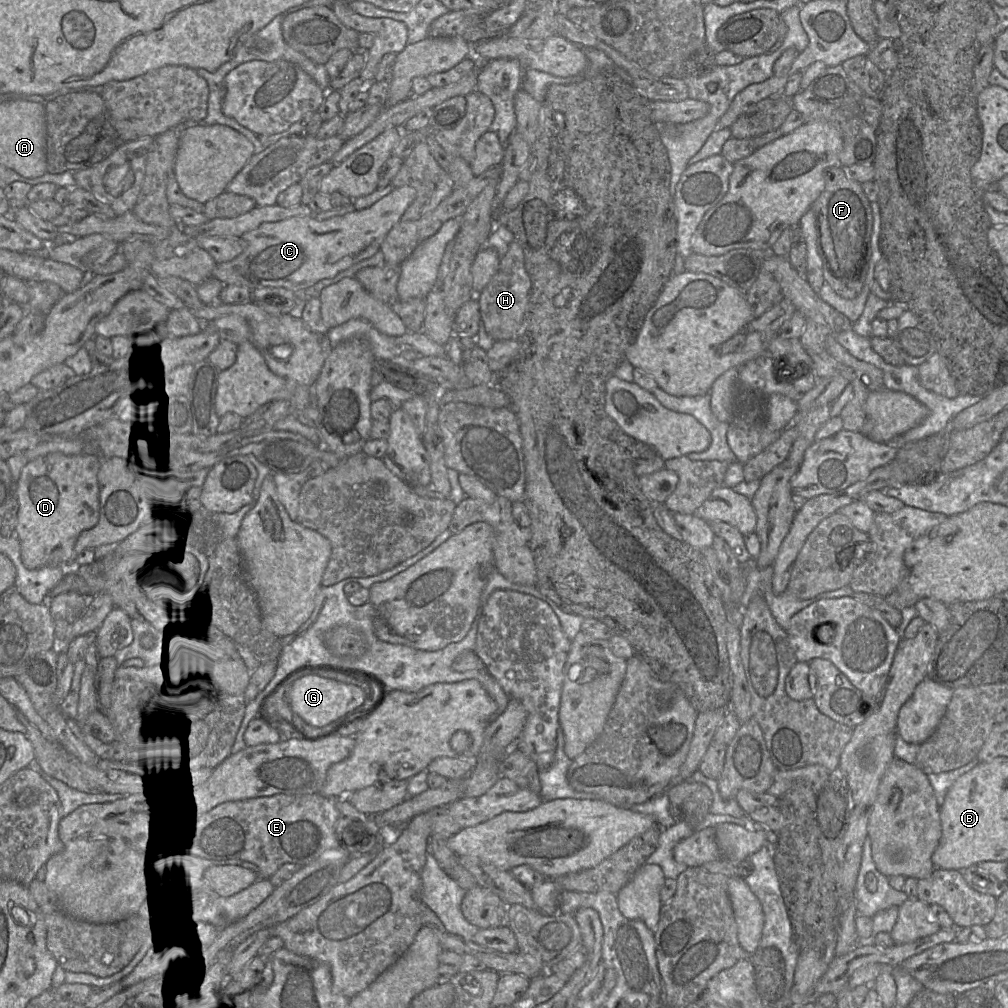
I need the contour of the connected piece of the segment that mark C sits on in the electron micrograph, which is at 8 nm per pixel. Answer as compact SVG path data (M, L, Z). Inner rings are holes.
M399 187L364 210L318 220L314 216L291 217L269 222L245 233L245 250L235 259L216 265L213 277L224 285L235 284L251 291L262 287L281 287L301 294L317 282L333 278L352 265L372 257L392 227L398 223L416 198L416 190Z

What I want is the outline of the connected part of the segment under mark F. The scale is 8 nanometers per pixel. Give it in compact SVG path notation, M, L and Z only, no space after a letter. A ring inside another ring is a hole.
M842 166L824 171L825 187L810 208L816 216L816 246L824 281L836 294L855 299L862 291L872 256L873 217L871 203L861 183L847 176Z

